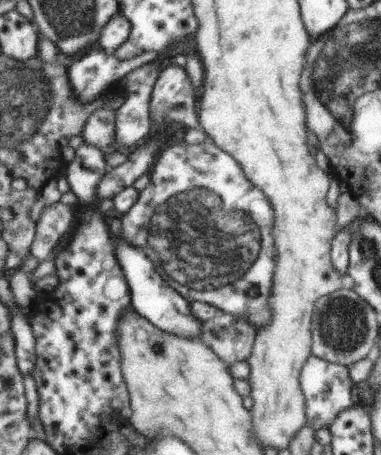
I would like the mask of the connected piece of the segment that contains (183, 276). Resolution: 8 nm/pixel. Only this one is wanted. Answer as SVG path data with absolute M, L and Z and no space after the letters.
M209 137L202 144L188 144L186 141L172 144L160 156L157 156L149 175L150 184L139 192L136 204L123 216L123 235L128 237L132 244L140 244L140 247L144 248L144 252L148 252L148 256L152 256L152 260L156 260L156 264L160 264L160 272L164 272L164 276L168 276L168 283L172 284L172 288L190 303L200 301L216 306L220 313L228 313L248 320L259 332L264 324L270 322L270 316L272 316L268 298L272 294L272 278L274 278L277 260L276 244L274 244L274 236L272 236L274 210L264 192L252 184L251 180L248 180L239 161L231 153L227 153L219 145L214 144Z

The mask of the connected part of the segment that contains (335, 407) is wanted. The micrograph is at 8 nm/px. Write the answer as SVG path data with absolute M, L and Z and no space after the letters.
M320 357L308 359L303 391L307 396L308 426L314 430L330 426L340 412L354 406L348 367L340 366L340 370L330 368L334 368L332 363Z

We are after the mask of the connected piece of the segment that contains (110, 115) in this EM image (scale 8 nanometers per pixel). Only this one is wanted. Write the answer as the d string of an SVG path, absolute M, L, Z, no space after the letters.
M100 106L98 110L94 110L94 114L88 118L87 127L81 133L83 142L102 150L112 146L116 140L115 120L116 112L106 106Z

